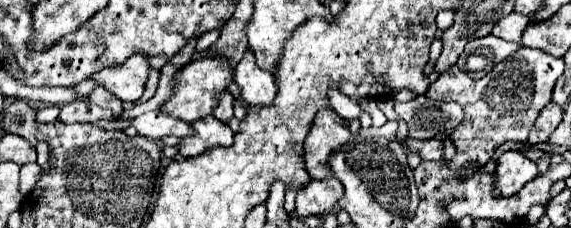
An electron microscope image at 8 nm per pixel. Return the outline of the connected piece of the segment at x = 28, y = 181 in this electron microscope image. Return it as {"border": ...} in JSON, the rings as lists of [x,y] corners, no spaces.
{"border":[[[27,164],[27,166],[21,168],[21,188],[19,190],[21,190],[23,196],[33,190],[39,174],[41,174],[41,166],[39,164]]]}

